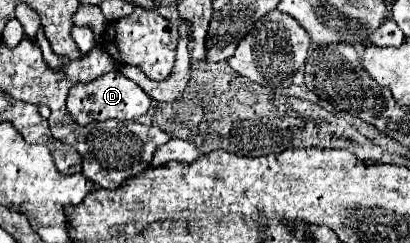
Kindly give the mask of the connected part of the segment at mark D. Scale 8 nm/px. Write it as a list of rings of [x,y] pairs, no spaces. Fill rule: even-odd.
[[[108,72],[108,74],[100,76],[98,80],[90,82],[90,84],[76,84],[68,92],[66,106],[68,106],[68,112],[72,114],[72,118],[78,124],[88,124],[92,120],[108,120],[108,118],[136,120],[138,116],[148,112],[150,102],[152,100],[148,98],[148,94],[136,82],[128,80],[120,72]]]

